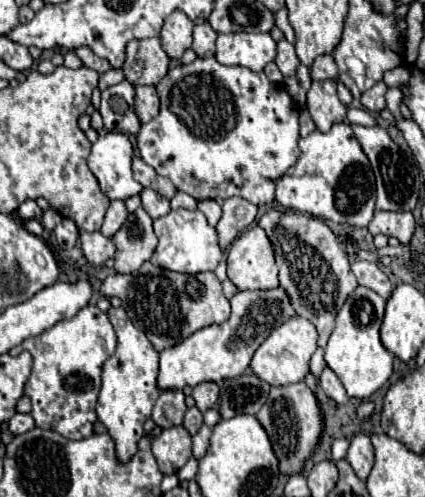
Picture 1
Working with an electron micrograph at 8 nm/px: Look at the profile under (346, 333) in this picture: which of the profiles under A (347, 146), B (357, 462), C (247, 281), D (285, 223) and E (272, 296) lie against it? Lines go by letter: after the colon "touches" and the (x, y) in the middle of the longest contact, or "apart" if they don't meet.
A: apart
B: apart
C: apart
D: touches (337, 315)
E: apart

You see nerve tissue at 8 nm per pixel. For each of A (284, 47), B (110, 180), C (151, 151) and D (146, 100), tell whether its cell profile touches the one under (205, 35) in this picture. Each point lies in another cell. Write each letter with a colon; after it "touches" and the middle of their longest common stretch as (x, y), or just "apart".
A: apart
B: apart
C: touches (205, 57)
D: apart

